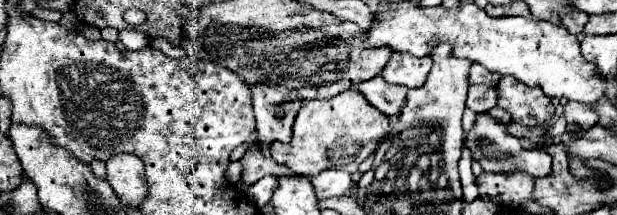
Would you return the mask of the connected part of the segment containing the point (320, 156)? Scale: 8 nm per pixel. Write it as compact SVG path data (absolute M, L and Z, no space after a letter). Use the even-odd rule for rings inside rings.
M344 90L342 94L330 100L308 100L302 104L296 122L294 136L290 144L272 144L270 152L278 164L286 164L298 176L318 176L326 168L334 168L342 162L342 158L368 158L380 144L382 138L388 136L390 118L380 110L372 108L362 92Z

